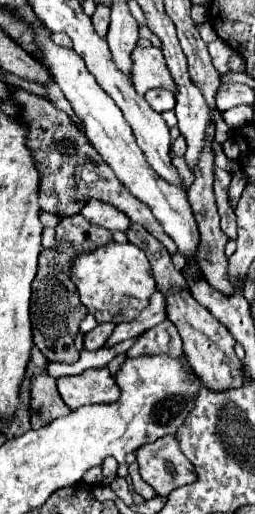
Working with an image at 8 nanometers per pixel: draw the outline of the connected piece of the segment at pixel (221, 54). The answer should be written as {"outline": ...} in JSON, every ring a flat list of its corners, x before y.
{"outline":[[217,38,217,40,213,40,211,44,209,44,209,52,211,52,211,58,213,58,213,64,215,64,215,68,223,74,223,72,229,72,229,68,227,68,227,60,229,60,229,56,231,56,231,46,225,42,225,40,221,40,221,38]]}

